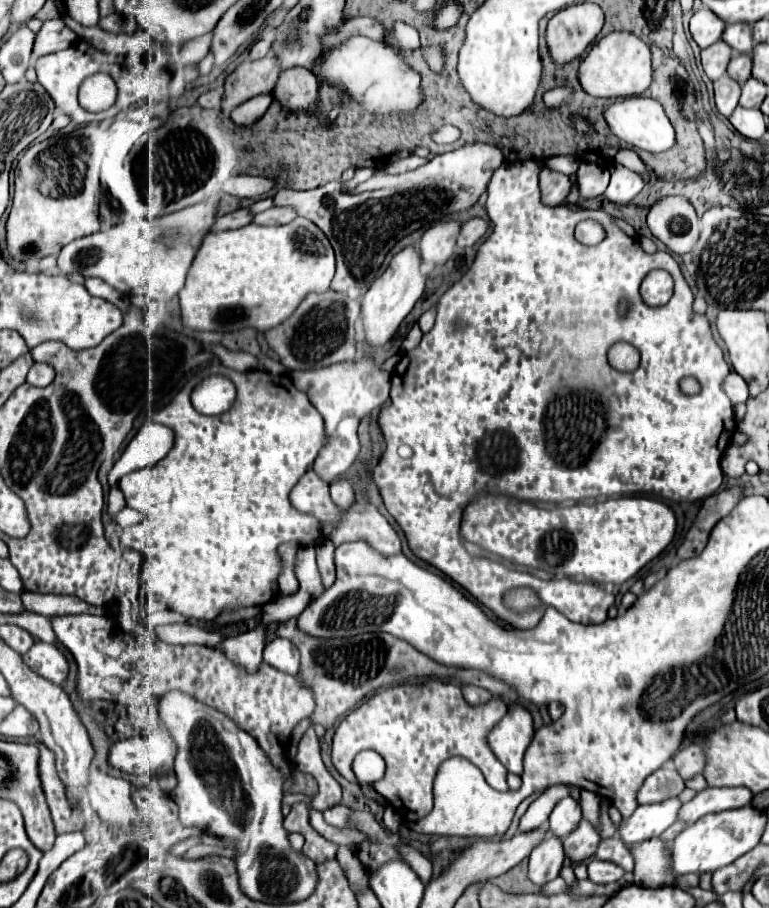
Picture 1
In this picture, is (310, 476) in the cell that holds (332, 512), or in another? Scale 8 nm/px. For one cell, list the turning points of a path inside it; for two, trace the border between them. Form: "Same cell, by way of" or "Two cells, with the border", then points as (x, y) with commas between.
Same cell, by way of (320, 493)

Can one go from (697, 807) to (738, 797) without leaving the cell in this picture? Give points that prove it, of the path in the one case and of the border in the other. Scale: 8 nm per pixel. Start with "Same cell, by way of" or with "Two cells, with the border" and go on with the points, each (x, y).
Same cell, by way of (719, 799)

